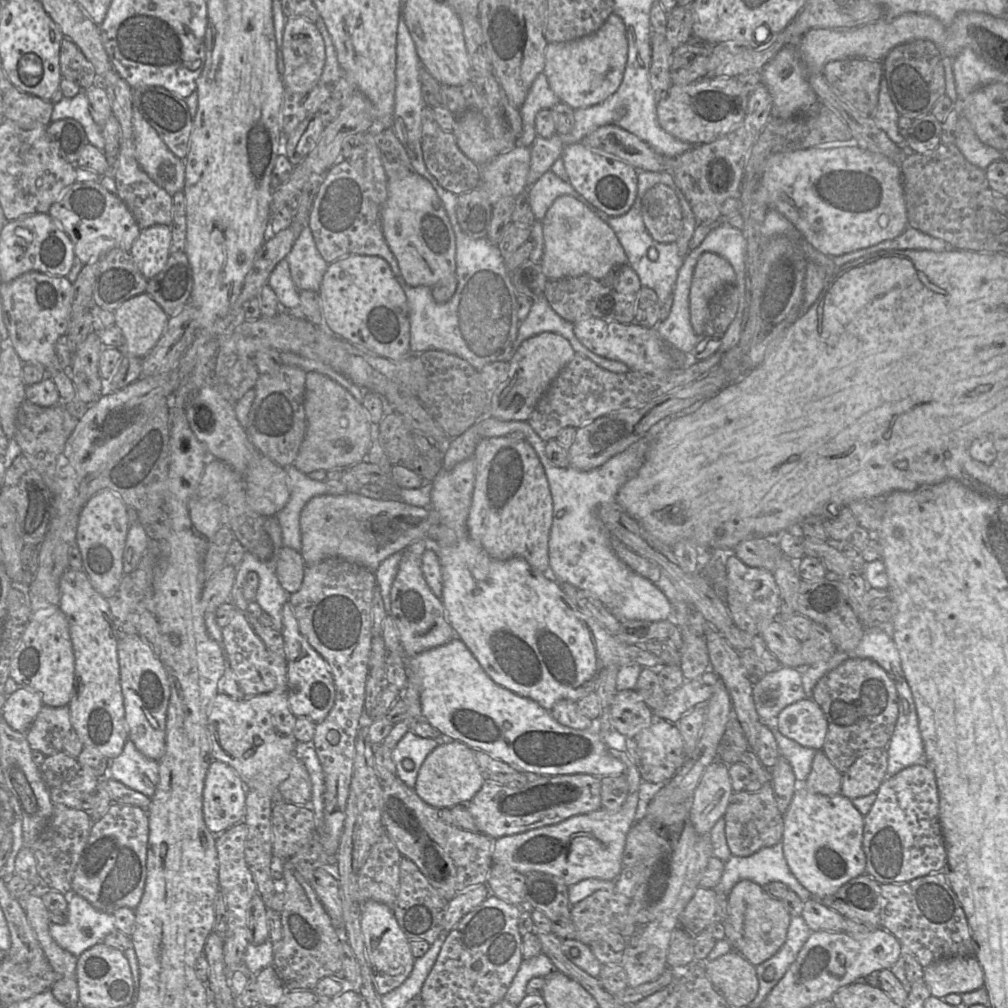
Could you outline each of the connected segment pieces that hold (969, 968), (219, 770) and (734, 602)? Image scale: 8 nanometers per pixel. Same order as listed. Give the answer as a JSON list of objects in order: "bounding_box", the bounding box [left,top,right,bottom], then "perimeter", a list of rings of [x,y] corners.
[{"bounding_box":[923,956,984,998],"perimeter":[[[955,956],[936,961],[923,968],[923,979],[931,995],[944,998],[951,993],[963,994],[984,986],[984,973],[974,956]]]},{"bounding_box":[203,760,247,834],"perimeter":[[[214,760],[203,789],[203,816],[213,834],[221,834],[244,821],[247,787],[229,764]]]},{"bounding_box":[724,554,779,635],"perimeter":[[[735,554],[725,555],[727,586],[724,600],[734,625],[750,635],[757,635],[761,621],[773,621],[779,613],[779,590],[774,575],[766,569],[750,567]]]}]

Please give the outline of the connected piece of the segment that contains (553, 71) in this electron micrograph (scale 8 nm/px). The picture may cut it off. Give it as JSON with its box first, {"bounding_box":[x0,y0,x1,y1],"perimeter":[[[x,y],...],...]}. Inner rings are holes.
{"bounding_box":[544,14,628,109],"perimeter":[[[611,14],[593,34],[562,43],[548,43],[544,74],[561,102],[573,109],[604,101],[619,88],[628,58],[628,40],[623,20]]]}

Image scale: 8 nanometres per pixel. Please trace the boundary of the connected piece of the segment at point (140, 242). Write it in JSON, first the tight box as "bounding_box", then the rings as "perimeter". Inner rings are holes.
{"bounding_box":[129,225,170,280],"perimeter":[[[155,225],[141,230],[129,253],[142,275],[150,280],[165,266],[170,256],[170,225]]]}

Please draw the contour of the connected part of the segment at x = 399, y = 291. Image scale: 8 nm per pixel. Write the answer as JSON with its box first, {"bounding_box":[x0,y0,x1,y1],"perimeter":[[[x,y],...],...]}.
{"bounding_box":[317,254,410,360],"perimeter":[[[351,254],[330,263],[317,293],[326,327],[333,334],[390,360],[410,354],[406,295],[384,258]]]}

